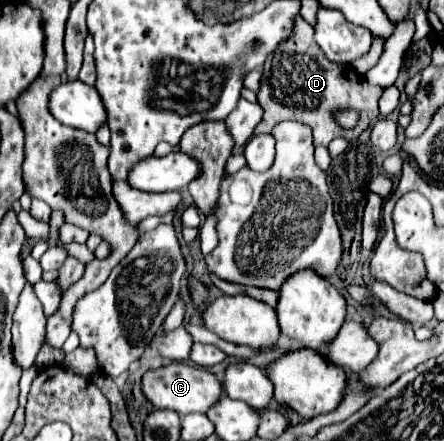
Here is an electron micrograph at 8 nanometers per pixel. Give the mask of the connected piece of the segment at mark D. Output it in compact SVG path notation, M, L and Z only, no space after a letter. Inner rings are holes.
M297 19L295 35L293 35L293 49L283 49L271 55L265 61L265 79L259 91L259 103L263 107L263 121L255 127L255 135L271 133L271 129L285 121L301 121L313 127L315 145L329 145L335 137L359 137L369 123L379 117L377 101L383 95L383 87L369 85L353 67L329 63L325 59L321 47L313 39L313 27L305 19ZM341 109L355 109L359 111L359 121L353 129L343 129L335 119L333 113Z

